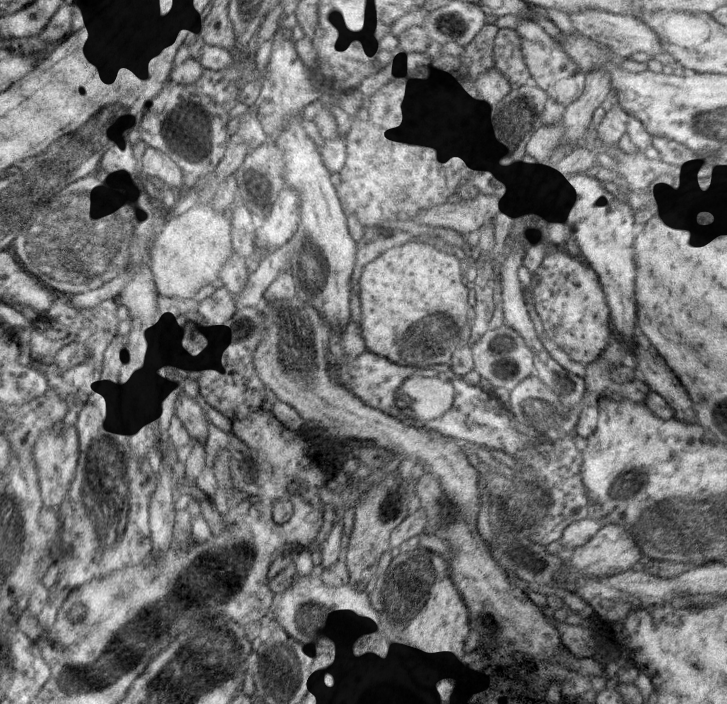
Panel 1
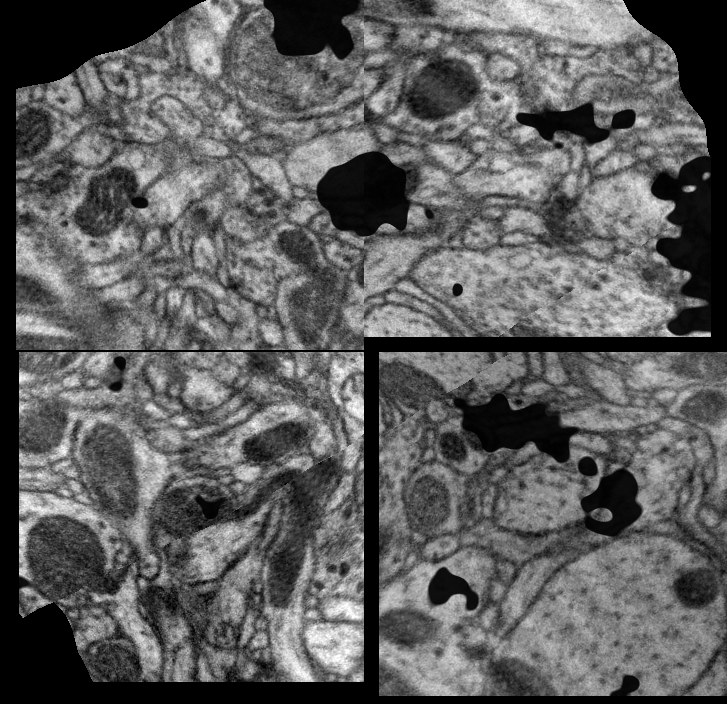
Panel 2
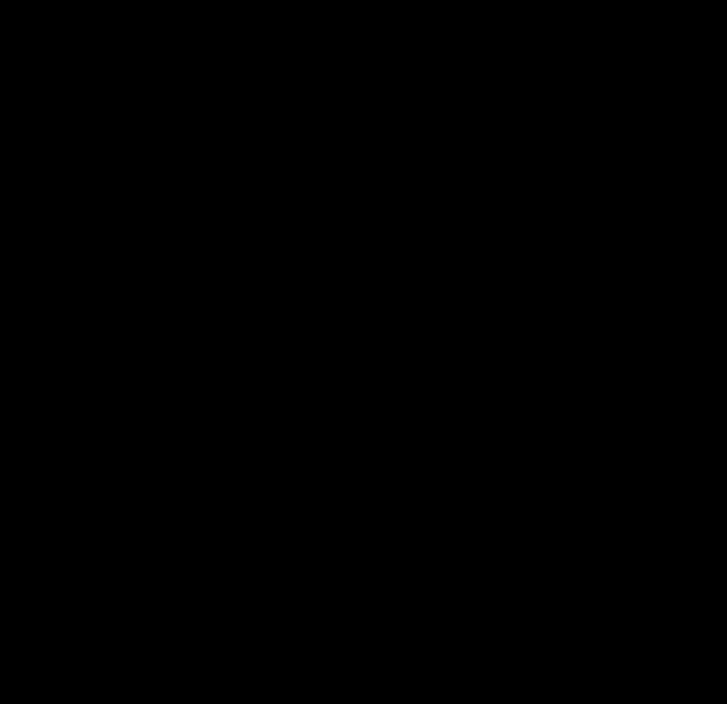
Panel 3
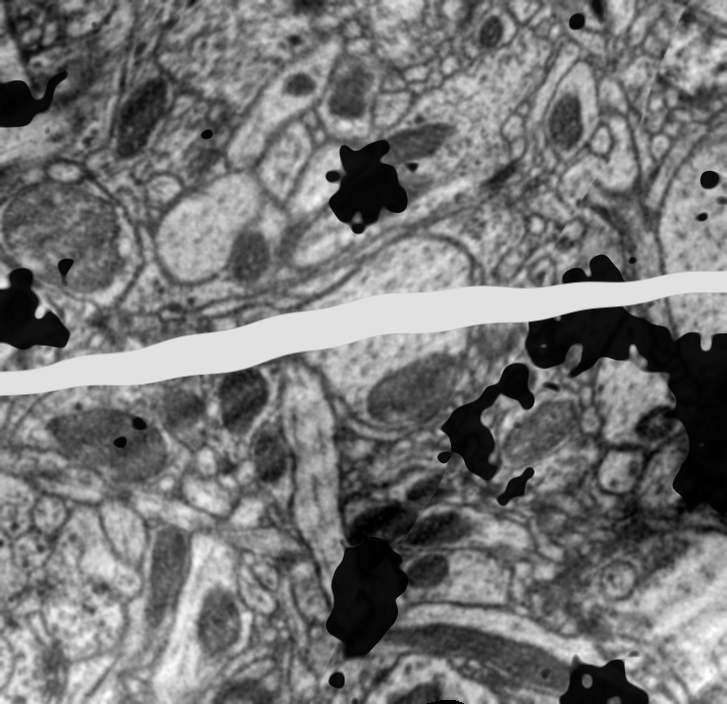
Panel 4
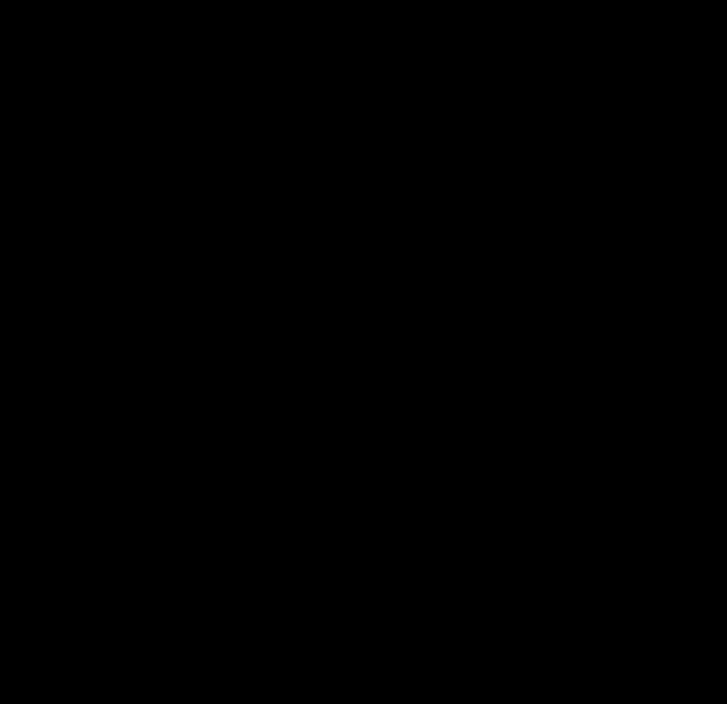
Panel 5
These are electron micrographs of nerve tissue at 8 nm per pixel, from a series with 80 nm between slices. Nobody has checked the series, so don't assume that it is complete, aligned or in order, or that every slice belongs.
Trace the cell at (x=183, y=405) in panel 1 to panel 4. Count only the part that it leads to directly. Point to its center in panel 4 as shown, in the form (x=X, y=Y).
(x=211, y=497)

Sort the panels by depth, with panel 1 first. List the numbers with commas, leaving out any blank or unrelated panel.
1, 2, 4

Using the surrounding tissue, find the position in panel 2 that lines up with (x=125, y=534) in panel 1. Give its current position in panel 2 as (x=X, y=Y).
(x=100, y=234)

